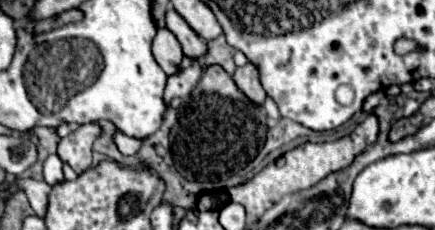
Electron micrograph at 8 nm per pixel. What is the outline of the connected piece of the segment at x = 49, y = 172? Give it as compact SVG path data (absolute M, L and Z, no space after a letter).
M56 154L48 156L48 160L44 162L44 180L50 186L54 186L54 184L58 184L58 182L64 180L62 178L62 160Z

